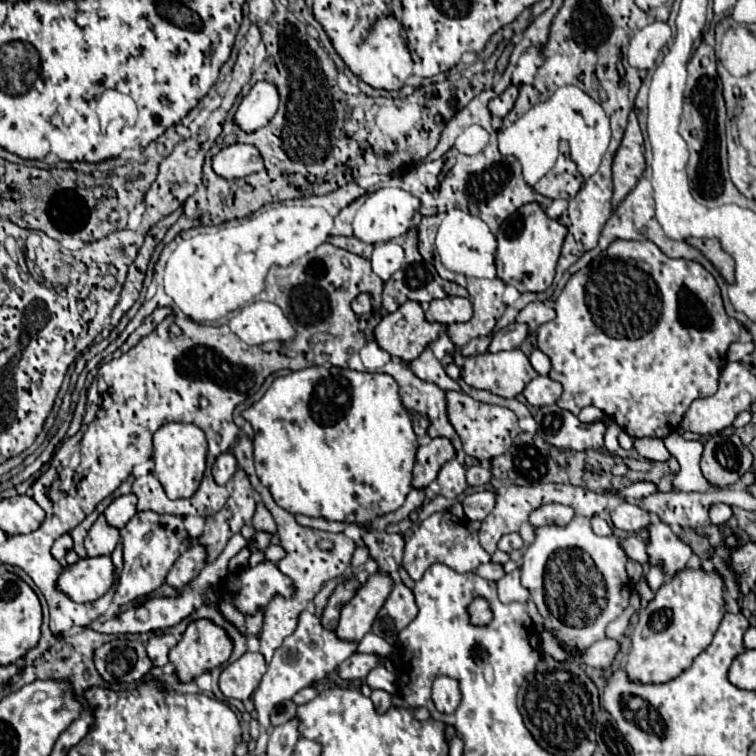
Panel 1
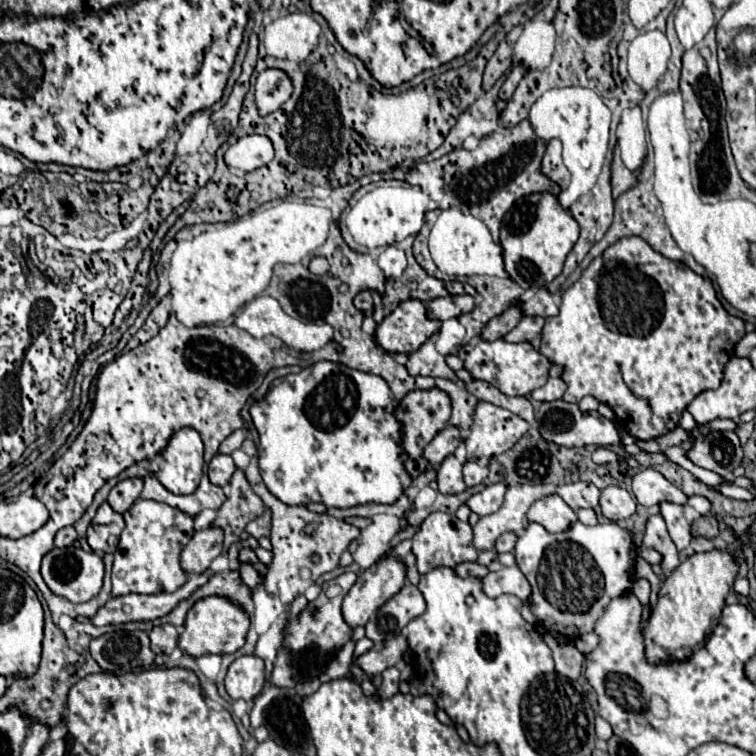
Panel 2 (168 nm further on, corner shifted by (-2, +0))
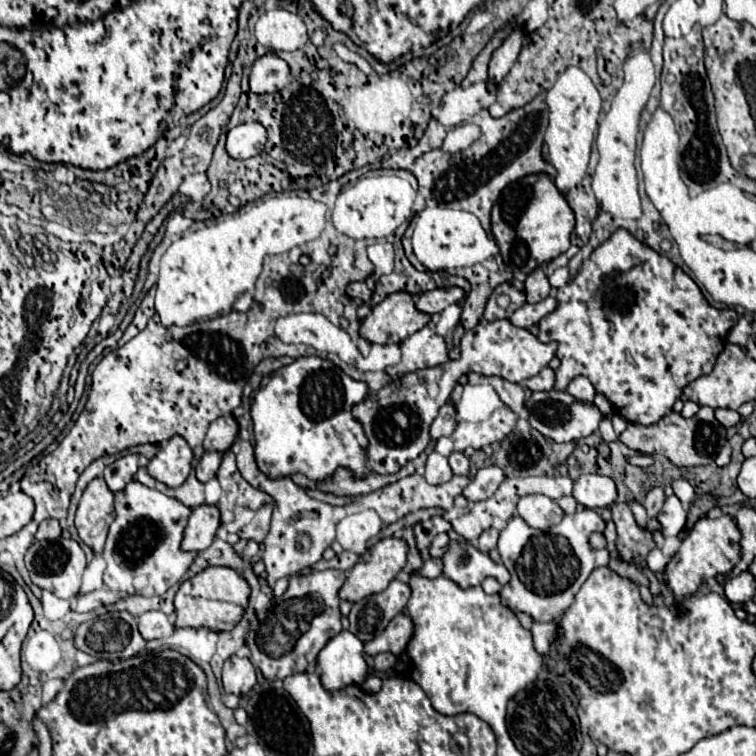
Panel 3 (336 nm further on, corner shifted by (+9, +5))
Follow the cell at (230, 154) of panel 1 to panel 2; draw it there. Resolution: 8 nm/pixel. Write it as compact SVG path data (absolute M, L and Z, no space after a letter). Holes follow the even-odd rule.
M250 134L250 136L240 138L224 154L224 160L230 168L238 168L244 172L262 168L272 158L274 158L274 148L272 148L270 138L260 136L260 134Z

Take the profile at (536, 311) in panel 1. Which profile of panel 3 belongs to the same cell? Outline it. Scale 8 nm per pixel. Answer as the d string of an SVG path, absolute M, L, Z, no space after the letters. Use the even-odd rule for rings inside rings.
M535 269L531 275L525 279L525 293L527 293L527 303L537 303L543 301L551 291L551 285L543 273L543 269Z

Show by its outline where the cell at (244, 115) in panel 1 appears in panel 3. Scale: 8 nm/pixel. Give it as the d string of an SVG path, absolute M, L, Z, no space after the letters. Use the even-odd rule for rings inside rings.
M263 55L253 63L249 75L249 87L253 93L275 93L285 87L289 77L289 65L277 55Z

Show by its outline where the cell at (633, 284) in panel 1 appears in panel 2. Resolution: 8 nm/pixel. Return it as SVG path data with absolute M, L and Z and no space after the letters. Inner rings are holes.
M628 236L622 238L620 242L612 244L608 250L604 250L604 254L600 254L598 258L592 260L592 264L582 272L582 276L562 294L562 304L560 304L560 312L552 318L546 320L544 330L542 330L542 344L540 344L540 352L552 360L554 364L562 364L564 366L564 374L562 380L568 384L566 394L562 396L566 402L580 402L580 398L592 394L596 396L600 402L608 404L614 412L618 422L626 428L626 432L638 440L652 440L658 436L668 434L670 430L674 430L680 422L680 416L684 412L684 408L704 390L716 390L722 382L722 372L726 362L734 356L734 346L736 342L746 334L744 330L744 320L730 316L720 300L716 298L716 290L712 286L712 282L708 278L702 278L698 274L694 274L688 266L684 266L682 262L674 262L664 258L662 254L658 254L656 250L652 250L648 246L648 242L644 242L640 236Z

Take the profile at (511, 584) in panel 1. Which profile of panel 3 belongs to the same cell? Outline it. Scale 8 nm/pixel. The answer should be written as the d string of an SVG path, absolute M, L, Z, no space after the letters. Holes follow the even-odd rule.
M451 541L449 551L443 555L443 575L453 579L461 589L481 585L487 577L495 577L501 585L511 581L503 563L495 563L471 543L459 541Z

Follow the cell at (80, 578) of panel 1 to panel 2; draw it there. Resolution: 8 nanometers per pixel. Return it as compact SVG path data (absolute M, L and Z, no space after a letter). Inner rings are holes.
M68 546L68 548L52 548L42 558L42 578L46 586L62 598L68 598L70 602L88 602L94 598L102 588L102 576L104 576L104 562L96 552L84 552L80 546Z

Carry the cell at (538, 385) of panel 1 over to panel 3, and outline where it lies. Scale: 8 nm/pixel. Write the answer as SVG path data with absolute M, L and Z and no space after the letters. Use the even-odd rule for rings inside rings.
M545 367L539 375L527 379L523 385L529 387L531 391L549 391L549 389L553 389L553 385L555 385L555 373L553 373L553 369Z

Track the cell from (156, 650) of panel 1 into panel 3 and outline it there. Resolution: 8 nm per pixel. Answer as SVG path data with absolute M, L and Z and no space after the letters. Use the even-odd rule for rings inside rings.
M149 611L139 617L139 633L145 641L161 639L173 633L173 625L169 623L167 615L161 611Z

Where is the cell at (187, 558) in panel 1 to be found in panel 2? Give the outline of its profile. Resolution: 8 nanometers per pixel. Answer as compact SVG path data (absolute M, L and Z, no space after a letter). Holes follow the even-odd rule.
M208 526L192 536L182 550L182 566L186 572L204 572L222 552L224 532L218 526Z

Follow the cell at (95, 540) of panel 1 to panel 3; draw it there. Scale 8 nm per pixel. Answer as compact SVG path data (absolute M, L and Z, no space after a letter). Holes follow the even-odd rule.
M97 477L83 491L75 517L75 527L79 531L81 541L89 545L95 553L103 551L107 529L113 523L113 517L113 493L107 489L105 481Z

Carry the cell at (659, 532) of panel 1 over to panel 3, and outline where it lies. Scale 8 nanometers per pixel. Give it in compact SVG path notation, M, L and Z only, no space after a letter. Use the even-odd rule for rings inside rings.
M675 495L667 497L661 513L657 515L657 521L661 523L661 533L665 537L679 535L681 529L685 527L685 517L687 517L687 513L685 513L681 501Z

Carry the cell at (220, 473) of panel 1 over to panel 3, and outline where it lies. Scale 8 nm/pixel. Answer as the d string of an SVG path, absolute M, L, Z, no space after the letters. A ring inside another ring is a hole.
M207 451L207 453L199 459L199 463L197 463L197 467L195 467L197 479L199 479L201 483L207 483L209 479L213 479L213 477L217 475L219 465L221 465L221 453L217 453L217 451Z

